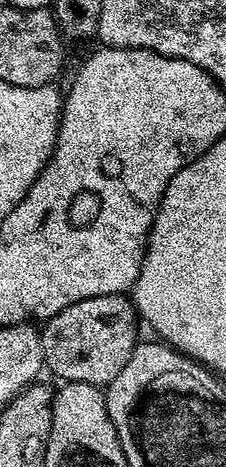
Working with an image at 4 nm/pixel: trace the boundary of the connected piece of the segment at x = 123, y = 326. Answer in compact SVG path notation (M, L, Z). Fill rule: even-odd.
M128 294L100 295L99 297L87 297L83 301L75 301L75 305L67 305L58 315L53 315L40 328L43 341L43 357L45 367L53 370L58 375L58 380L70 383L90 383L96 387L104 388L115 377L119 377L123 365L131 361L131 353L137 347L137 323L139 316L133 300Z

